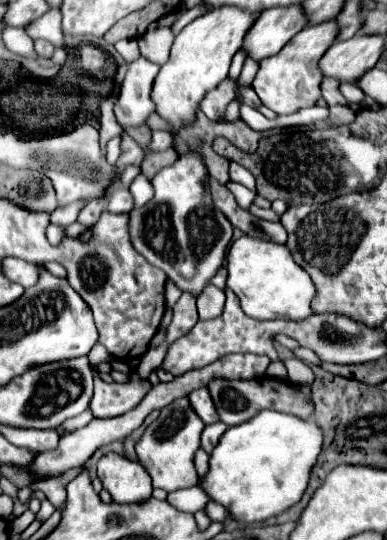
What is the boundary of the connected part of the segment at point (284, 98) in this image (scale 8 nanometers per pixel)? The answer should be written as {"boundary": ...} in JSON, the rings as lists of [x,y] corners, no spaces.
{"boundary":[[[335,20],[321,22],[317,26],[307,26],[299,32],[279,54],[263,58],[259,62],[259,72],[253,80],[253,90],[259,94],[261,102],[275,114],[293,114],[301,108],[315,106],[321,98],[323,72],[319,70],[319,60],[327,48],[337,40],[339,26]]]}

